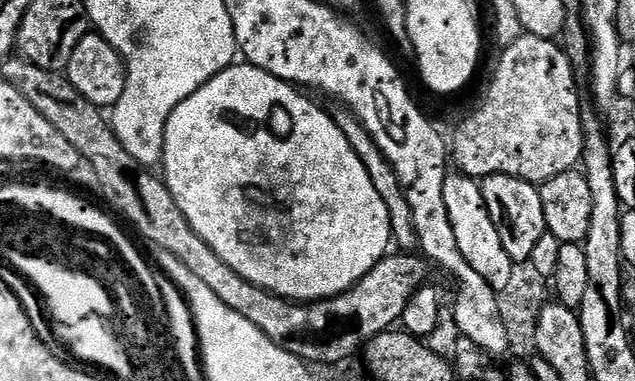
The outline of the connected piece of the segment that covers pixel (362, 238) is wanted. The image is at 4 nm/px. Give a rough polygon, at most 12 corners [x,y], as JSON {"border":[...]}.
{"border":[[236,62],[162,179],[234,274],[328,300],[392,223],[346,134]]}

